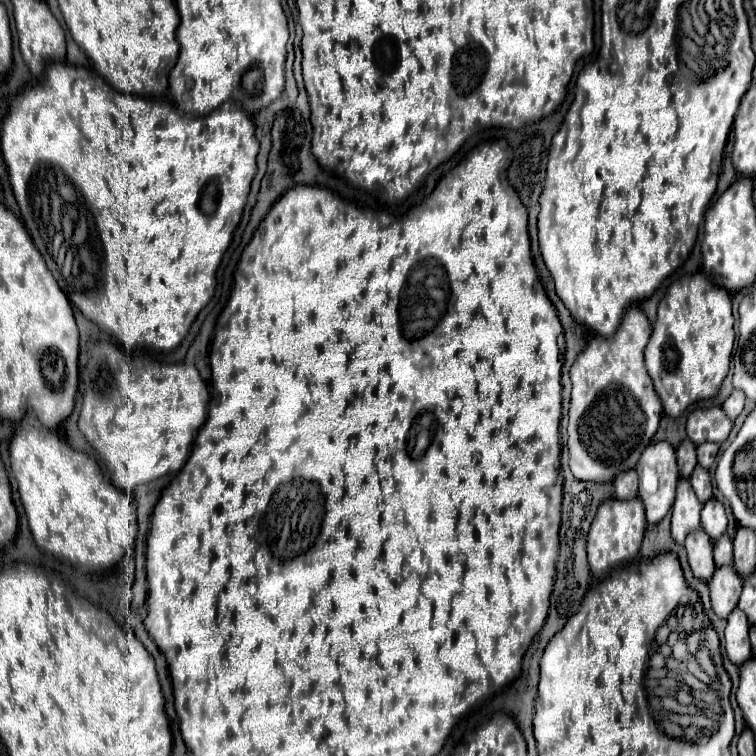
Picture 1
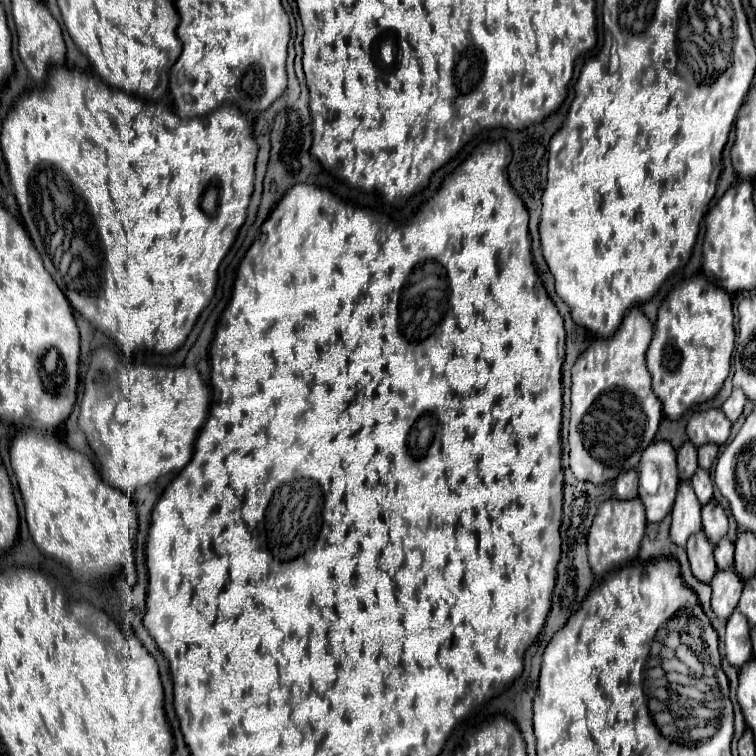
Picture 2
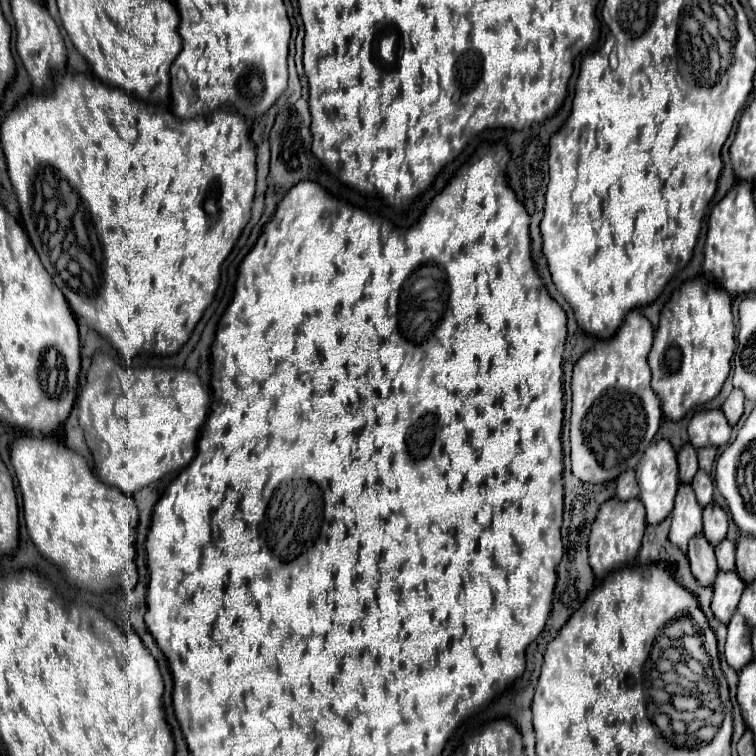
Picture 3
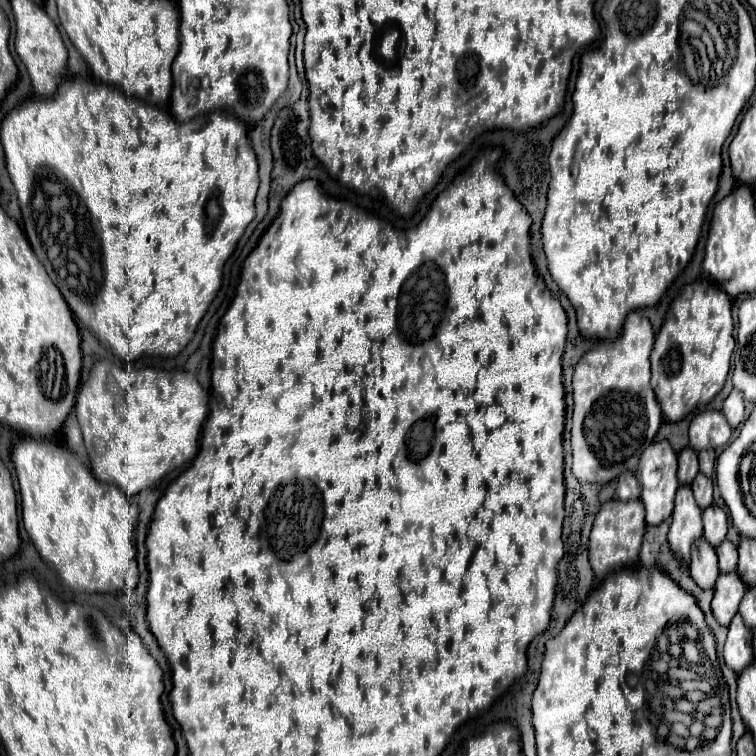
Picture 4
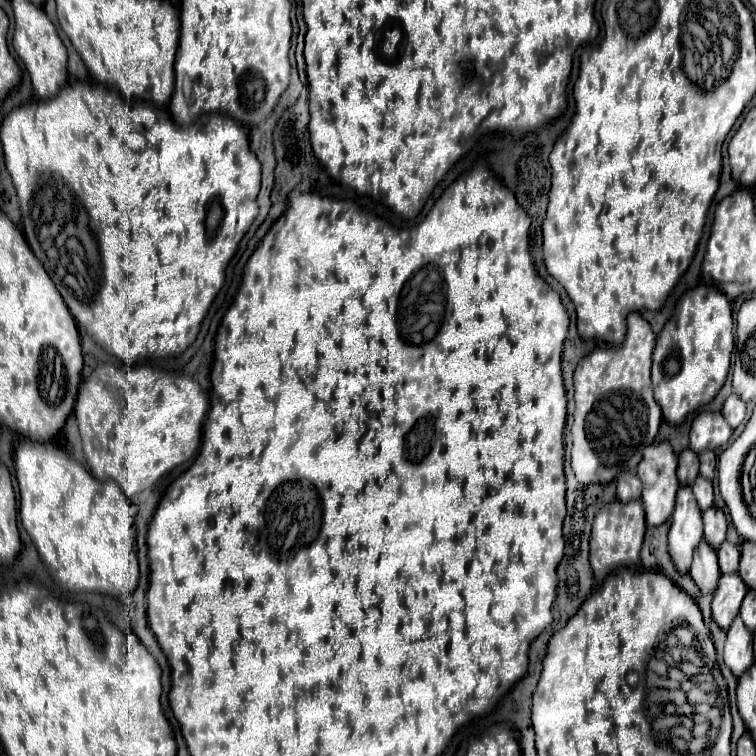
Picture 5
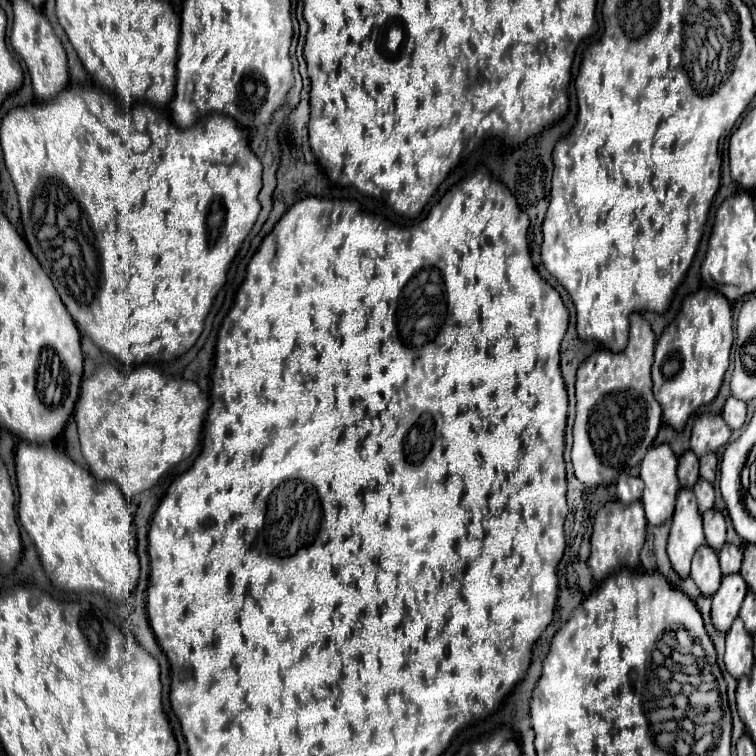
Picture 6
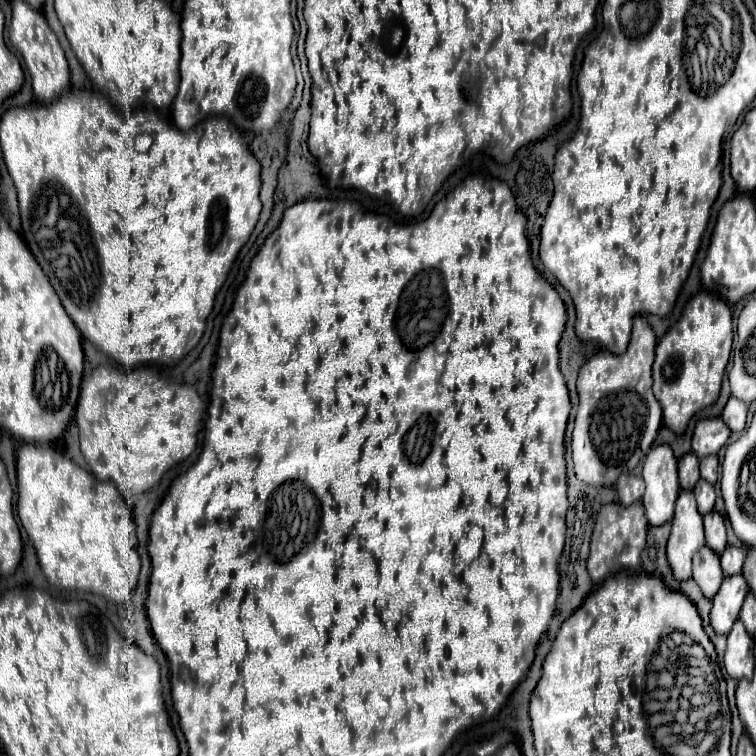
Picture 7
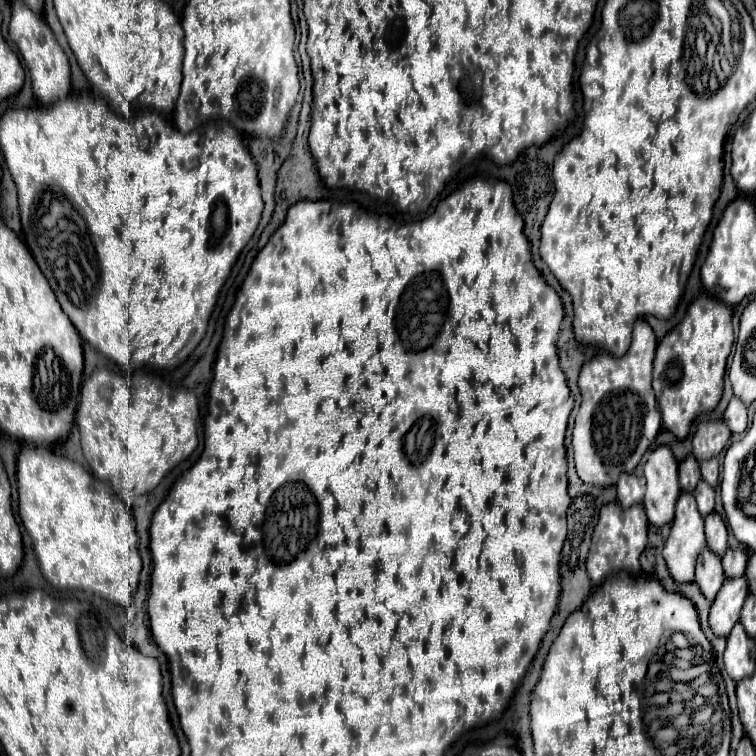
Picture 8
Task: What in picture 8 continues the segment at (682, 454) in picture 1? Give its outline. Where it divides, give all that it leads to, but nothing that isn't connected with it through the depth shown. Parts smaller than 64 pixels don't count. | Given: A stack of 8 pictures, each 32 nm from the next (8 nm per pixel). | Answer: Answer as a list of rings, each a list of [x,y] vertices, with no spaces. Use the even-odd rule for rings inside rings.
[[[690,454],[686,456],[680,464],[678,464],[678,472],[680,472],[680,488],[684,492],[692,492],[700,480],[700,466],[698,460]]]

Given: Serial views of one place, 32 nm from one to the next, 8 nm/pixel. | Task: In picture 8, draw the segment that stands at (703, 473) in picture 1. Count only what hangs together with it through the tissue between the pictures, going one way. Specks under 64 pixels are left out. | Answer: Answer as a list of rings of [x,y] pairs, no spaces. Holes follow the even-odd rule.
[[[700,480],[700,484],[696,486],[694,490],[694,496],[696,496],[696,502],[698,502],[698,512],[702,516],[710,514],[714,510],[714,488],[708,486],[704,480]]]

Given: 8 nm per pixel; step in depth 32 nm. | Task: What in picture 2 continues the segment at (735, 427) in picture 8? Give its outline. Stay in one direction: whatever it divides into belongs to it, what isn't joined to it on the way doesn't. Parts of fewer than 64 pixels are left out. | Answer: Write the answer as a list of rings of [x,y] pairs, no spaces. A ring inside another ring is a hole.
[[[732,390],[732,394],[730,394],[730,398],[722,404],[722,410],[724,410],[724,414],[728,416],[728,420],[732,420],[732,422],[736,422],[738,420],[738,416],[742,414],[742,408],[744,408],[744,402],[746,402],[746,396],[744,396],[744,392],[740,392],[740,390]]]

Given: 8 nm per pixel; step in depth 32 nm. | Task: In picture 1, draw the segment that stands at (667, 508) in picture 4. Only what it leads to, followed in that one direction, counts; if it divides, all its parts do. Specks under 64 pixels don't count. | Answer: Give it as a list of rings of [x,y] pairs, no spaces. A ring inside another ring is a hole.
[[[652,442],[640,456],[640,466],[636,464],[636,472],[640,474],[640,498],[646,506],[646,520],[650,524],[660,522],[674,502],[674,490],[678,482],[678,468],[676,468],[676,454],[668,442]]]

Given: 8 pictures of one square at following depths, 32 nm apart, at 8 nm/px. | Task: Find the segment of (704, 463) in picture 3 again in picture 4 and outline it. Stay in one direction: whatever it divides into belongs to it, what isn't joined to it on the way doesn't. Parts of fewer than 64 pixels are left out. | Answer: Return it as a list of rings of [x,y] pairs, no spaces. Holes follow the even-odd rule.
[[[712,448],[698,452],[698,460],[700,460],[700,472],[704,472],[706,476],[712,476],[714,470],[714,462],[716,462],[716,452]]]

